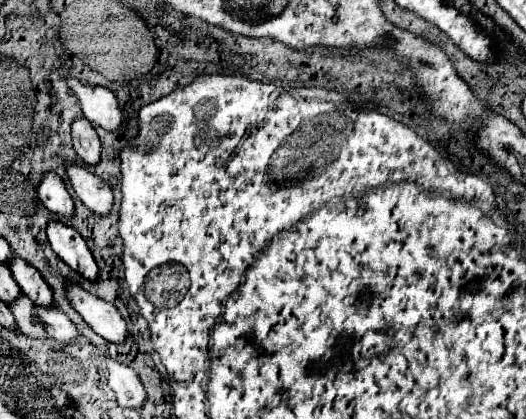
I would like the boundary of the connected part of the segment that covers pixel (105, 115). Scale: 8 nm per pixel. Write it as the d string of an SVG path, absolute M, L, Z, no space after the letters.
M69 78L67 82L81 102L83 116L93 126L99 126L109 132L123 132L125 116L111 90L101 88L101 86L89 86L89 84L73 80L73 78Z

